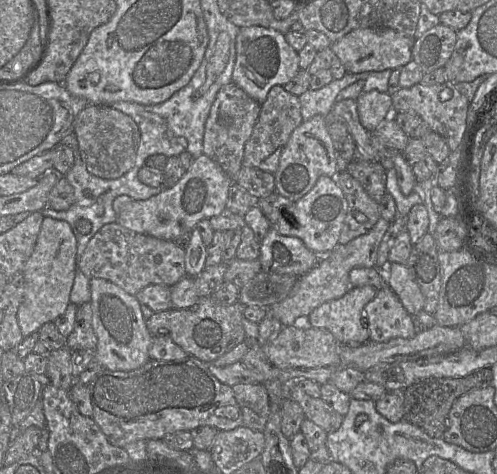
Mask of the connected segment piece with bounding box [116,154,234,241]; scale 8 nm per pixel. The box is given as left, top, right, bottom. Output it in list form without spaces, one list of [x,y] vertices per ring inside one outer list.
[[[206,155],[195,158],[191,167],[172,187],[147,200],[133,200],[117,215],[116,223],[135,233],[173,241],[190,233],[203,219],[220,215],[226,209],[228,192],[234,182]]]

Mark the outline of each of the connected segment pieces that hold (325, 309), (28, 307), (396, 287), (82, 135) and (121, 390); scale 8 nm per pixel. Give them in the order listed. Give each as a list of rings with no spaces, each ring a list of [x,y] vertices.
[[[372,286],[352,287],[344,296],[315,308],[307,318],[307,325],[329,331],[342,346],[360,346],[370,341],[366,324],[365,306],[376,296],[378,290]]]
[[[44,217],[36,246],[23,270],[24,296],[17,320],[23,337],[38,332],[42,325],[54,322],[70,304],[70,293],[77,270],[77,242],[68,222]]]
[[[391,263],[389,272],[387,286],[397,295],[406,311],[411,316],[422,312],[425,298],[408,267],[399,263]]]
[[[88,105],[77,116],[73,134],[89,173],[102,179],[118,179],[135,164],[140,144],[137,124],[127,115],[107,105]]]
[[[193,356],[178,360],[150,359],[132,371],[103,369],[88,383],[93,419],[108,441],[125,448],[138,440],[162,440],[167,434],[210,426],[229,431],[243,426],[233,388],[220,382],[205,363]]]

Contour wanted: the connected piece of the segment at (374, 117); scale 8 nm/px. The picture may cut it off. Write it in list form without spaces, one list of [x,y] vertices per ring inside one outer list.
[[[377,90],[361,92],[356,99],[360,123],[368,131],[374,131],[385,119],[395,119],[392,98]]]

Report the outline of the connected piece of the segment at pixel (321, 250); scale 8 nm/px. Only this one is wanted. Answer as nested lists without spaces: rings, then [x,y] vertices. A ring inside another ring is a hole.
[[[321,176],[306,195],[282,211],[280,219],[272,227],[283,236],[300,239],[316,255],[325,256],[339,245],[346,212],[347,202],[335,179]]]

